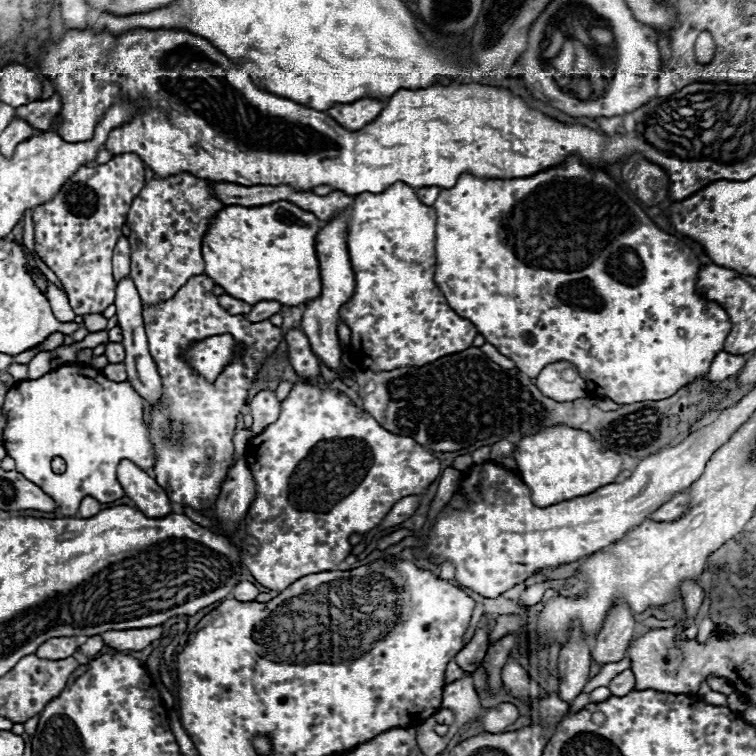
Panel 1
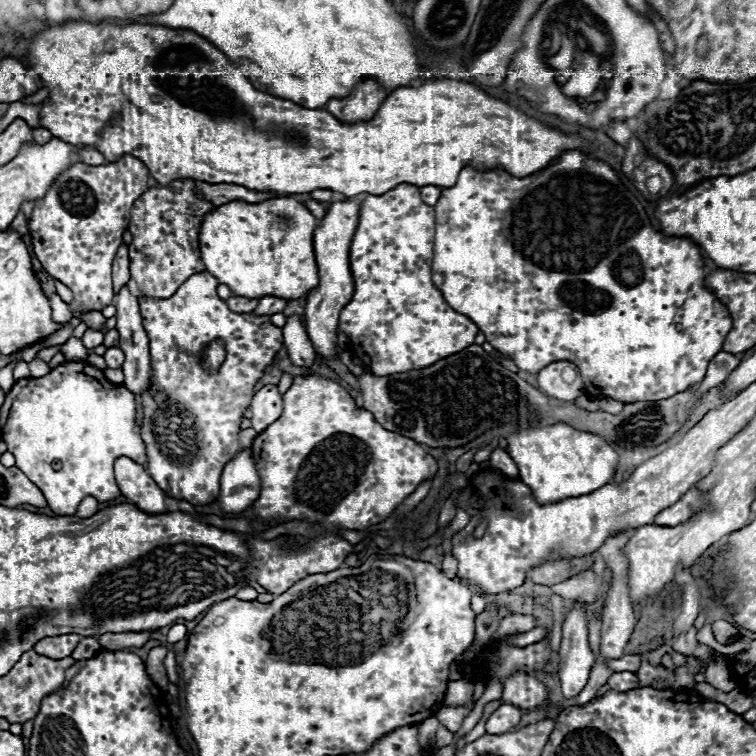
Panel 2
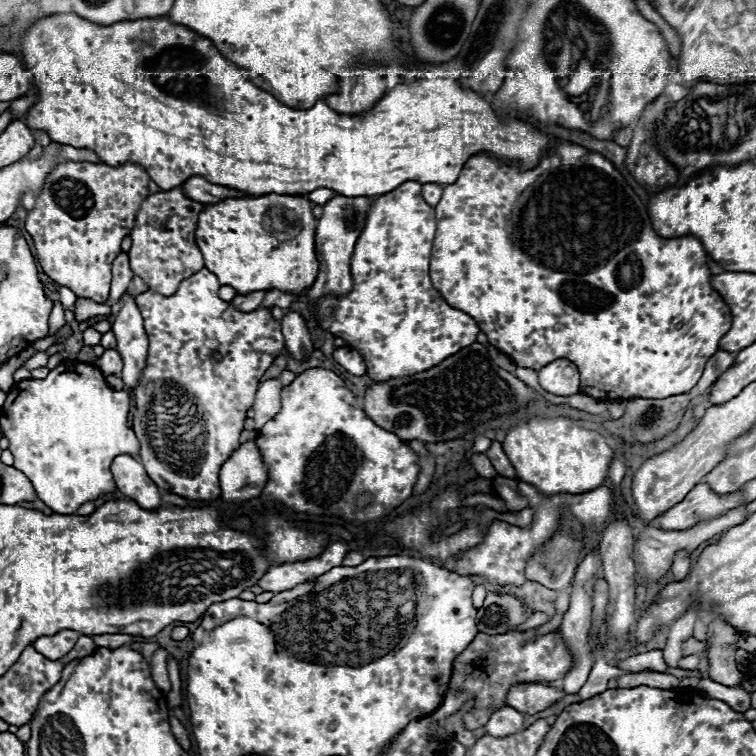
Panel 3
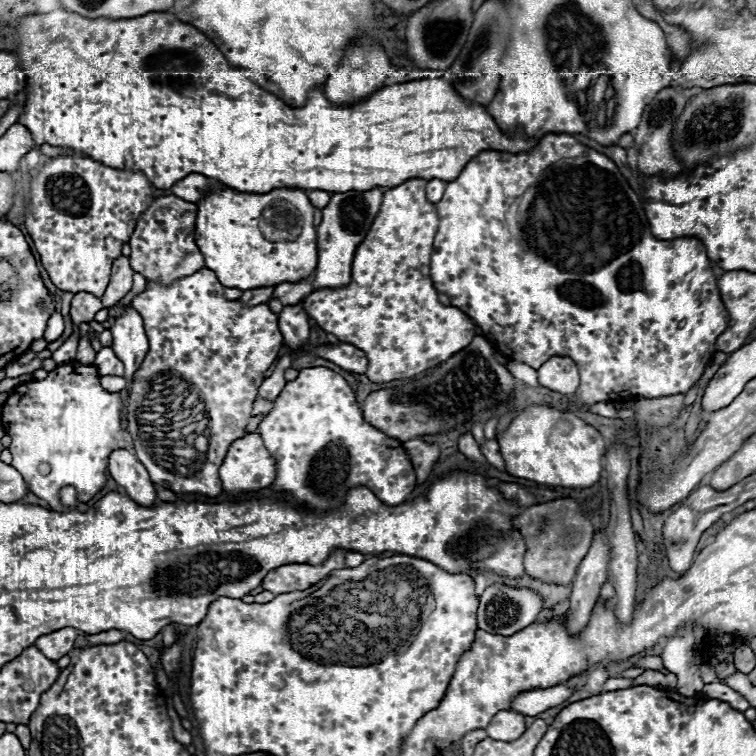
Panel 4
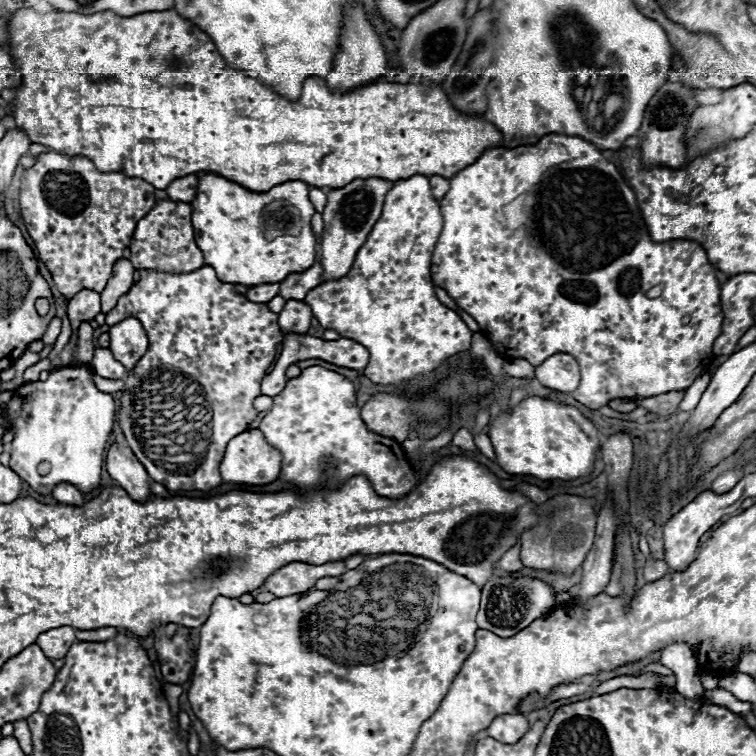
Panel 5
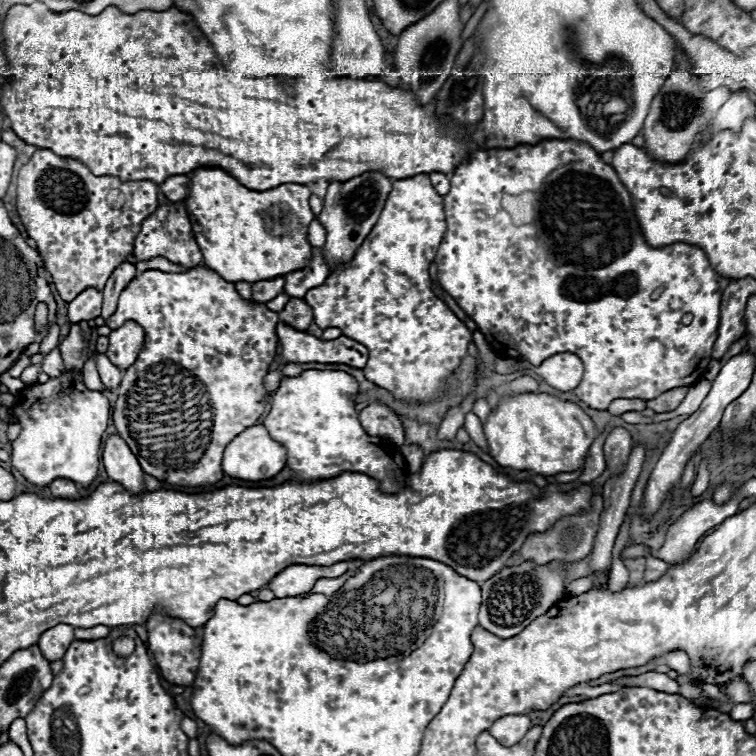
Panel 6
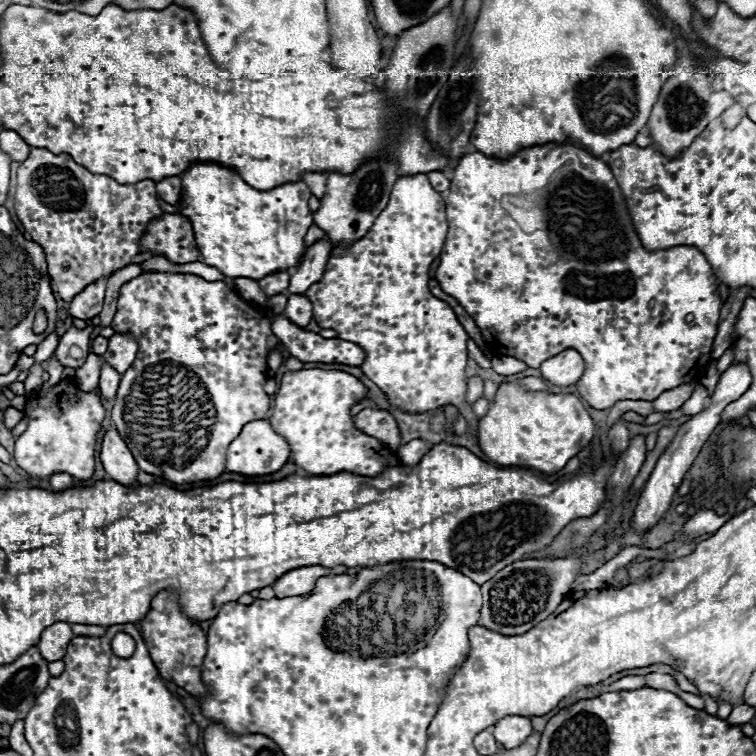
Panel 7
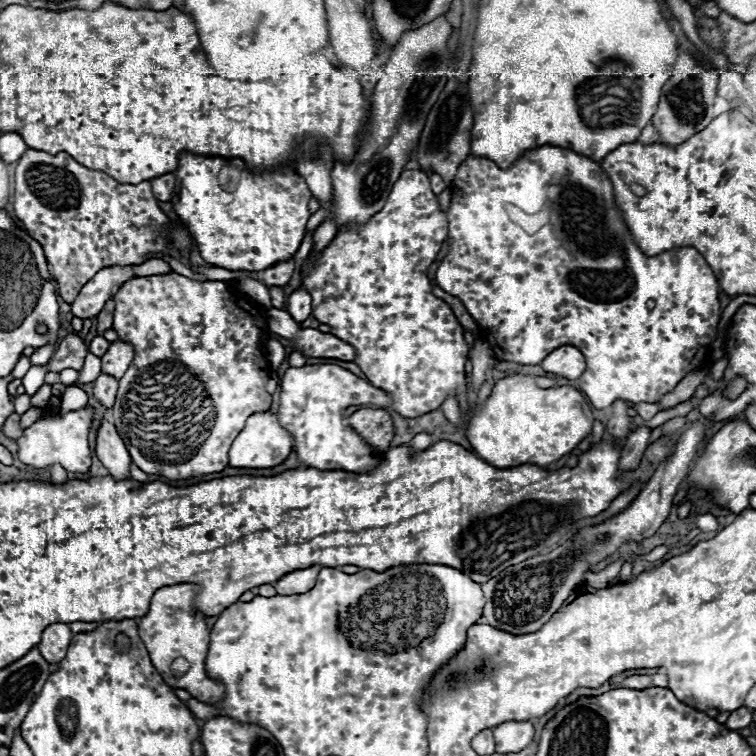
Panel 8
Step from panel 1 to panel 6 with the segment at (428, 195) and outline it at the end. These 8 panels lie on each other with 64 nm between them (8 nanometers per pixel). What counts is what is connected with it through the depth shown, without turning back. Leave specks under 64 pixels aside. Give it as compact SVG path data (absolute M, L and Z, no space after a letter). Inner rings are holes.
M432 172L432 174L428 174L428 176L430 176L430 182L432 182L432 186L436 188L436 192L438 192L440 196L444 196L444 194L450 190L450 180L448 180L446 174Z

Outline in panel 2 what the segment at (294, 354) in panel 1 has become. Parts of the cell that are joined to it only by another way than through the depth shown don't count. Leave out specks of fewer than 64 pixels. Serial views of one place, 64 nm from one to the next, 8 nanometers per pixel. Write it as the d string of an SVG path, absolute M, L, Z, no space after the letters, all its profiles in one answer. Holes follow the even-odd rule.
M292 316L292 318L288 318L288 322L282 330L284 330L284 346L288 348L292 364L300 366L300 368L310 368L314 364L316 352L312 348L312 342L310 342L306 330L304 330L302 320Z

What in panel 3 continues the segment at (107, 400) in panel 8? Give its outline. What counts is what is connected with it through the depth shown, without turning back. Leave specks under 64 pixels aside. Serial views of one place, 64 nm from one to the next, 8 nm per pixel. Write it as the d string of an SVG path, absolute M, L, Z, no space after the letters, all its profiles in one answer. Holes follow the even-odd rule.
M106 350L100 360L98 360L98 368L104 374L116 374L122 372L122 356L118 354L118 350Z

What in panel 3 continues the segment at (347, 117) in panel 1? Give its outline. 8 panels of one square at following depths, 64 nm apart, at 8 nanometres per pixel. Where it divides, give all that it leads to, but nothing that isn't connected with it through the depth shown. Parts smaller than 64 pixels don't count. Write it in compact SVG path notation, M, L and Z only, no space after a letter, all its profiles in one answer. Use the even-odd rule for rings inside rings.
M360 66L340 80L340 92L330 94L326 104L338 114L362 114L368 112L384 94L384 74L376 68Z

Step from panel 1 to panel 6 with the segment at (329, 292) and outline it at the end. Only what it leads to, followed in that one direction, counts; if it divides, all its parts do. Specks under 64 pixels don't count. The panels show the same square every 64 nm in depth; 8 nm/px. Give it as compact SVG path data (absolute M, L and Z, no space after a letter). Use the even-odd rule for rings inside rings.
M366 172L356 176L348 182L330 182L328 192L324 196L324 210L318 214L318 220L326 228L326 244L324 244L324 258L330 270L336 270L342 264L348 264L354 258L354 252L370 234L372 226L376 224L386 196L392 190L392 178L384 176L382 172Z

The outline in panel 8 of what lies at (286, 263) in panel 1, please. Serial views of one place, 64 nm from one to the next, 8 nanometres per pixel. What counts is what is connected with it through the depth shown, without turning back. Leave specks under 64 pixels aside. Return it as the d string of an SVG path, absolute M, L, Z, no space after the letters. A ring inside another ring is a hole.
M182 154L180 166L176 170L176 180L178 190L172 200L174 210L180 216L180 220L192 230L192 238L206 264L230 272L264 272L270 266L290 260L300 248L310 218L308 202L312 194L304 178L300 178L294 170L286 168L278 170L272 176L256 176L240 160Z

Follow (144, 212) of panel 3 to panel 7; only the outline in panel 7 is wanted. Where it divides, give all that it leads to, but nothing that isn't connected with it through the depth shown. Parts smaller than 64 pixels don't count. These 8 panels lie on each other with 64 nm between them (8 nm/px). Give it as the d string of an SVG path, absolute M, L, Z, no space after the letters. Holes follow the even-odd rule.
M162 212L150 220L140 240L140 252L158 252L176 264L190 264L200 260L200 250L194 242L192 224L182 214Z

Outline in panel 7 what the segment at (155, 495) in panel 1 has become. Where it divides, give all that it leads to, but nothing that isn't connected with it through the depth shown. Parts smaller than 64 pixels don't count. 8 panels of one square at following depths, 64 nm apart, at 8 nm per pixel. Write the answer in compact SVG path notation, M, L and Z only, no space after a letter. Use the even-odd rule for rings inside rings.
M110 428L104 434L102 440L102 450L100 450L100 460L104 464L104 470L108 472L108 476L124 486L136 486L136 478L138 478L138 464L132 456L132 452L128 450L126 442L120 438L120 434Z

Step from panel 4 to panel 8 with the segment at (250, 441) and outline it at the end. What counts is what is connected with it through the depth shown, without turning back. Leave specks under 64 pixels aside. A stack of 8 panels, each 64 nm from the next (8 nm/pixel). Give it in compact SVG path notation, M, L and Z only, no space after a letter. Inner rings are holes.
M262 412L262 414L254 414L252 418L248 418L244 430L232 442L232 446L230 446L230 466L232 468L246 468L246 470L274 468L274 466L282 464L288 458L290 452L292 452L290 434L276 422L276 416L272 412Z

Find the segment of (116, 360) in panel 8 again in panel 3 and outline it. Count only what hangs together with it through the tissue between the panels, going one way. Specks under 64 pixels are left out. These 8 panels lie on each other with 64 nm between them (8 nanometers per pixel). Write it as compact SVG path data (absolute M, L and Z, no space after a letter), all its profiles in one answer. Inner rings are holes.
M124 294L120 298L120 310L116 314L112 332L116 334L116 342L118 342L116 350L120 350L120 356L124 360L122 380L126 388L134 388L140 382L142 370L146 368L148 336L142 326L140 310L130 294Z

